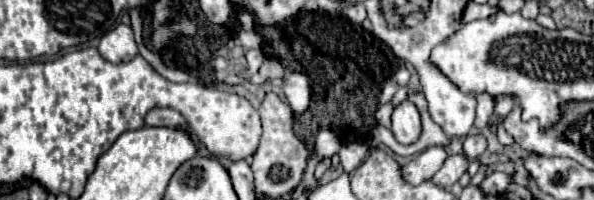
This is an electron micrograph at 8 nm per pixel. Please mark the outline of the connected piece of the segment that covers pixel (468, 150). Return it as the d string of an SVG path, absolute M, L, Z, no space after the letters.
M475 134L475 136L467 136L463 142L463 154L467 156L467 160L475 160L479 158L487 148L485 136L483 134Z

